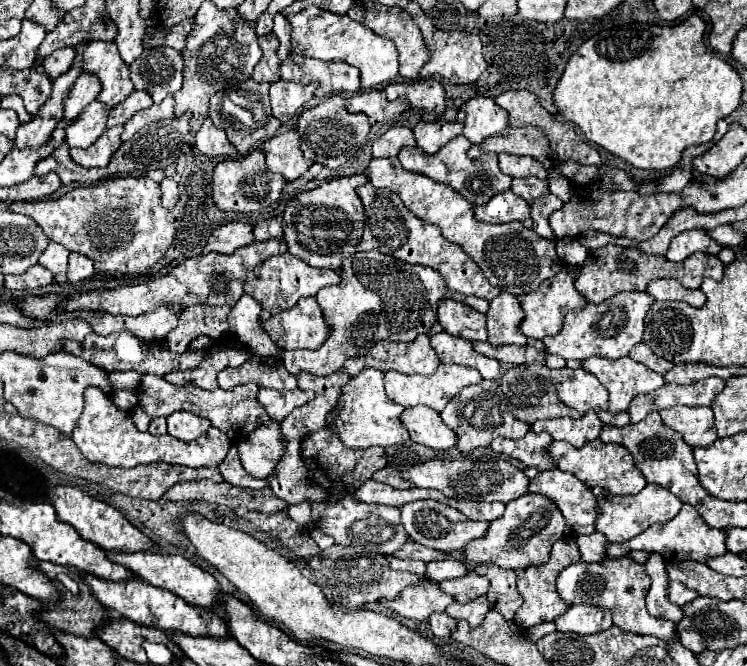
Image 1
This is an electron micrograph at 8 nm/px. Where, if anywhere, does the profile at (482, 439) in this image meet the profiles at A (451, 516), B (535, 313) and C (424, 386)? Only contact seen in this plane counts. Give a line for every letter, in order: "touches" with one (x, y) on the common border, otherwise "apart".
A: apart
B: apart
C: touches (458, 393)

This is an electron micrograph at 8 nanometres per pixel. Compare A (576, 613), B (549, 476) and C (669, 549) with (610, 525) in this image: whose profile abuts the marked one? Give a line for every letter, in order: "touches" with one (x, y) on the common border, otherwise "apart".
A: apart
B: touches (597, 508)
C: touches (648, 527)

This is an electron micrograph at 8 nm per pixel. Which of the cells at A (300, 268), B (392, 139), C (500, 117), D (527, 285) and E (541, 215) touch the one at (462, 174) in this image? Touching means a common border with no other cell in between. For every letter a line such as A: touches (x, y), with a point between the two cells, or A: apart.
A: apart
B: touches (404, 147)
C: touches (467, 139)
D: touches (435, 181)
E: apart

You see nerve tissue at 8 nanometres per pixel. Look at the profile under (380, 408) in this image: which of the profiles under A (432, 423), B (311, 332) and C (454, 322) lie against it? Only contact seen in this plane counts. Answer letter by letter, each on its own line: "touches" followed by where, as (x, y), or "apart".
A: touches (403, 424)
B: apart
C: apart

